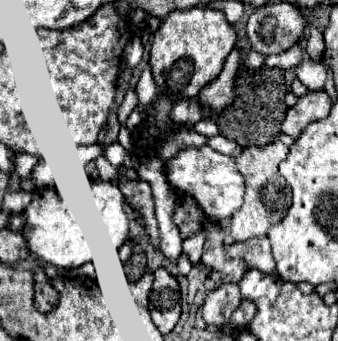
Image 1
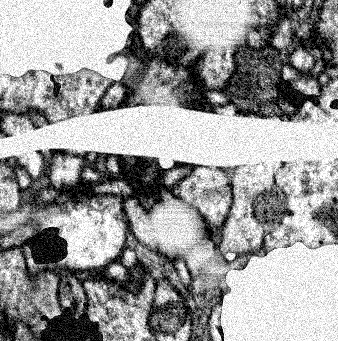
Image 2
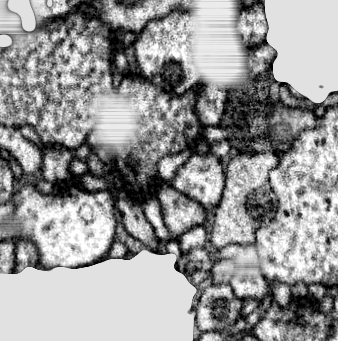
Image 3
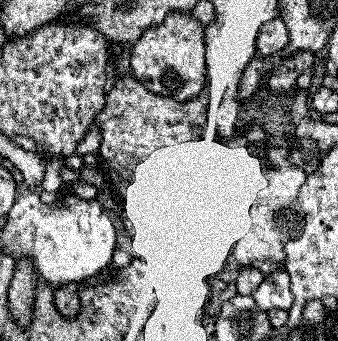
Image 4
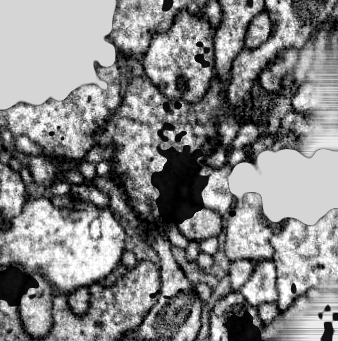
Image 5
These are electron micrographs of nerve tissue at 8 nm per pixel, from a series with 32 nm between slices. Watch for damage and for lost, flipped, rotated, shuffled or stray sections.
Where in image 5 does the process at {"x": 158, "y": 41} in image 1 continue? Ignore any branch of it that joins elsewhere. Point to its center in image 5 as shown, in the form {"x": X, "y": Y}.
{"x": 180, "y": 63}

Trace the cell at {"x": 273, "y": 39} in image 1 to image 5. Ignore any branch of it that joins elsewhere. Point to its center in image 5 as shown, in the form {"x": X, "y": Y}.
{"x": 260, "y": 29}

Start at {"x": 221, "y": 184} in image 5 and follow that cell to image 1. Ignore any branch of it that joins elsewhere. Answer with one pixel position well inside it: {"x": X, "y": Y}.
{"x": 210, "y": 176}

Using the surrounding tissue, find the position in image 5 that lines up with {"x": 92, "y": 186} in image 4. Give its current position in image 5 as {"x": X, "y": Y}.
{"x": 108, "y": 192}

